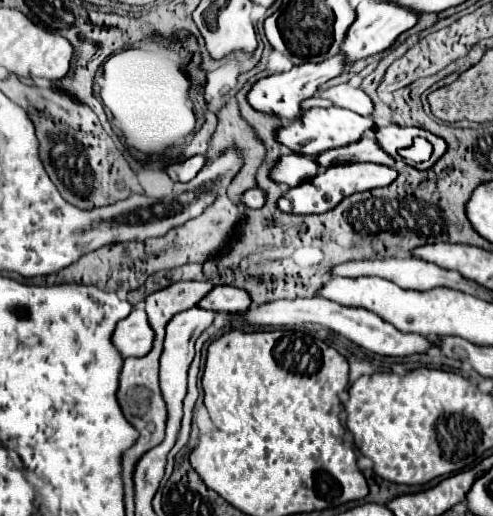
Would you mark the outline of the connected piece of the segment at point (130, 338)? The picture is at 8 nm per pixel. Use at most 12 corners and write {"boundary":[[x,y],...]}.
{"boundary":[[143,308],[123,318],[113,344],[123,358],[145,356],[155,332]]}

